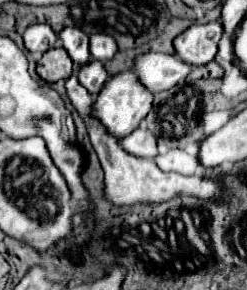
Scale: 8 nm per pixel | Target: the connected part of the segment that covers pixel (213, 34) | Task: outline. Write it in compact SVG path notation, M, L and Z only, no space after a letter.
M219 21L193 25L181 33L173 45L177 55L189 65L205 65L217 55L217 45L223 37L223 25Z

